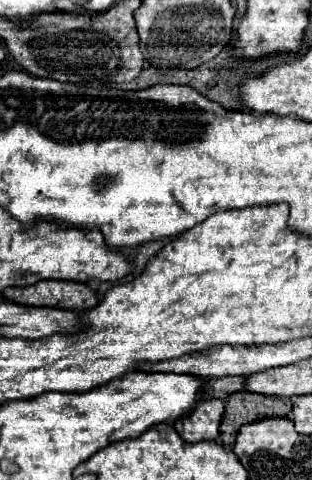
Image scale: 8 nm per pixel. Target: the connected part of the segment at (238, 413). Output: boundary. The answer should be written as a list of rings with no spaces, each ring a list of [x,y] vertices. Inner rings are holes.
[[[235,392],[227,398],[225,416],[221,422],[221,442],[231,446],[235,434],[243,424],[257,422],[264,418],[284,417],[292,411],[290,398],[281,396],[263,396],[253,392]]]

